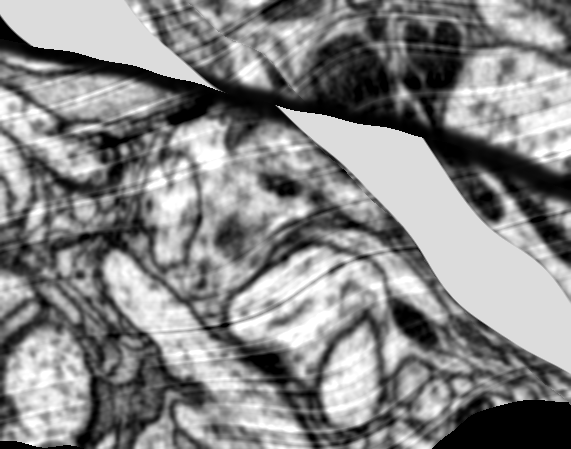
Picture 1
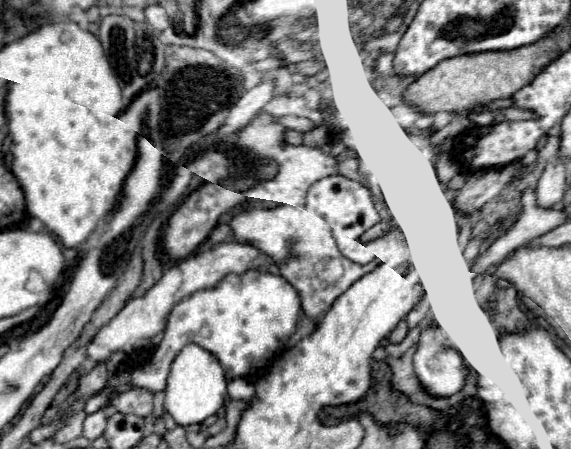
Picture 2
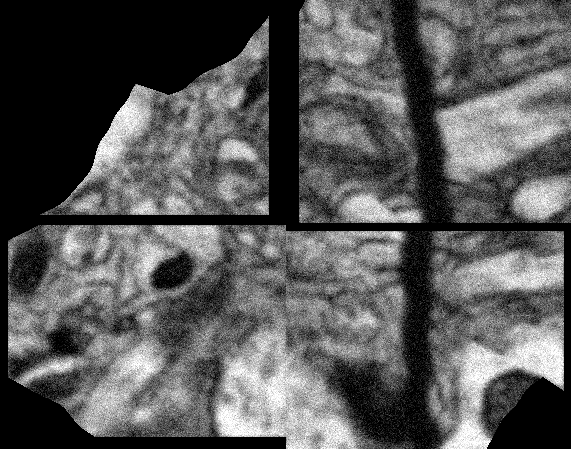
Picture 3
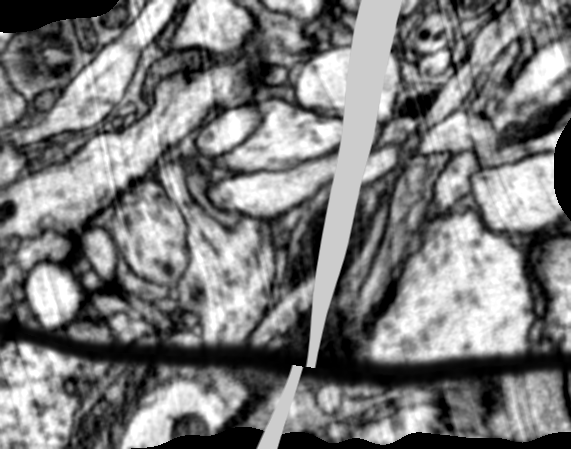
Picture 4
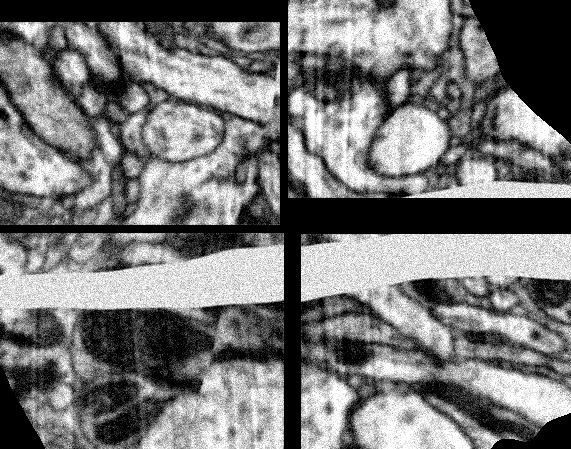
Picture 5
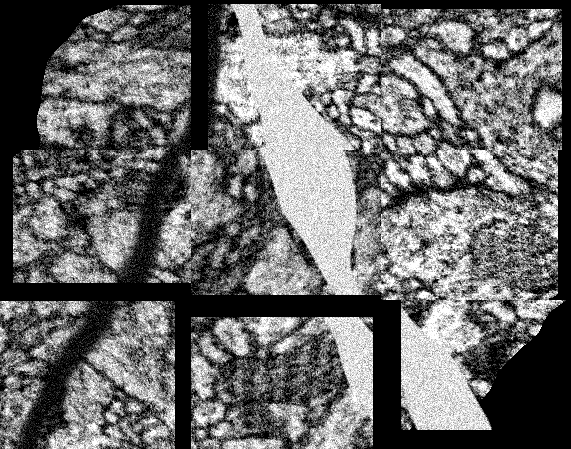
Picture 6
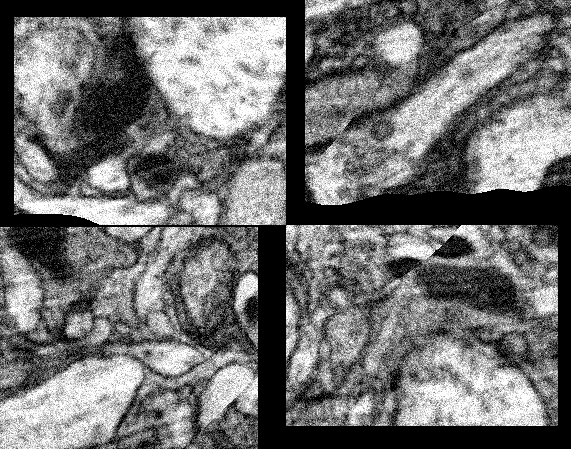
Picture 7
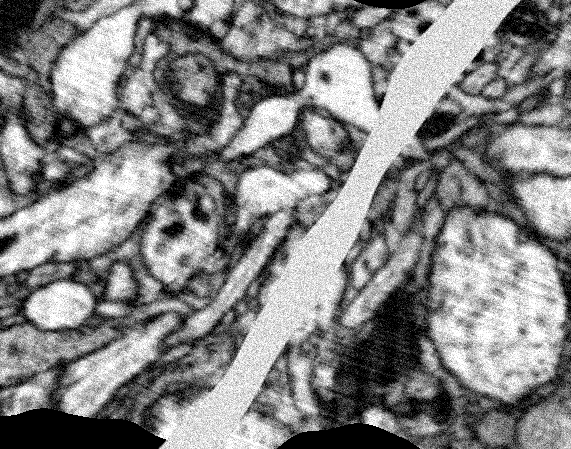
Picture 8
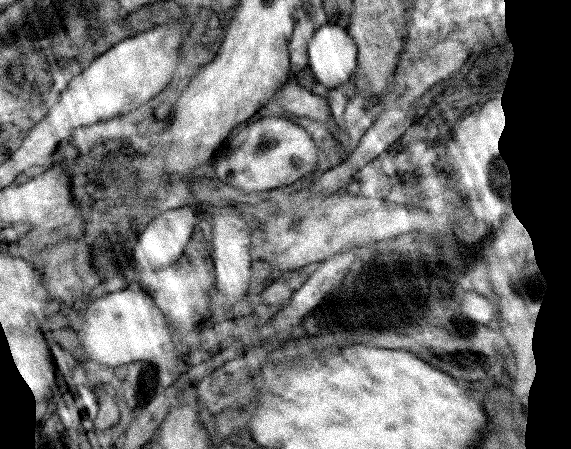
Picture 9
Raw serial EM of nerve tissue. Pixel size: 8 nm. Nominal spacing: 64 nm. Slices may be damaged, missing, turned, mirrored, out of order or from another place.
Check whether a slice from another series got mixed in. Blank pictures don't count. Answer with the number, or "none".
6

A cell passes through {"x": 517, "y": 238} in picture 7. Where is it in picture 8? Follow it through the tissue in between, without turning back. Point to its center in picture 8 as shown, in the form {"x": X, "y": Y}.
{"x": 496, "y": 89}

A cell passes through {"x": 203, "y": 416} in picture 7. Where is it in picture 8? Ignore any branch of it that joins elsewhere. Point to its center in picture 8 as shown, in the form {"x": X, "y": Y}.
{"x": 259, "y": 190}

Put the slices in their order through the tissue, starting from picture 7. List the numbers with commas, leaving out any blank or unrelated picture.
7, 3, 8, 9, 4, 5, 2, 1

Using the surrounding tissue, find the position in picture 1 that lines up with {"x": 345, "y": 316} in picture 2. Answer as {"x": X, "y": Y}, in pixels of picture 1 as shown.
{"x": 180, "y": 320}

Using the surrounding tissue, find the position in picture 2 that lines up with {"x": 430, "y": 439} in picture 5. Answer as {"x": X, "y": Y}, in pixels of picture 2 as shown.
{"x": 3, "y": 291}

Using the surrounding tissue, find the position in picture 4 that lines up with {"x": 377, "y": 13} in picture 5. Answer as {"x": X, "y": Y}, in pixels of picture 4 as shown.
{"x": 204, "y": 72}

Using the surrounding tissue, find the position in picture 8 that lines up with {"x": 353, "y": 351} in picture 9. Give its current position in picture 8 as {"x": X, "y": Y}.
{"x": 439, "y": 317}

